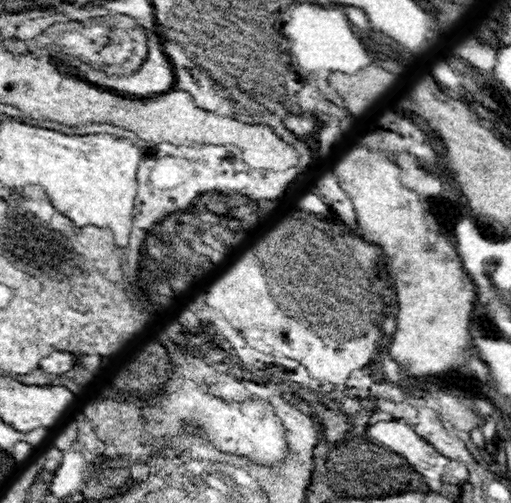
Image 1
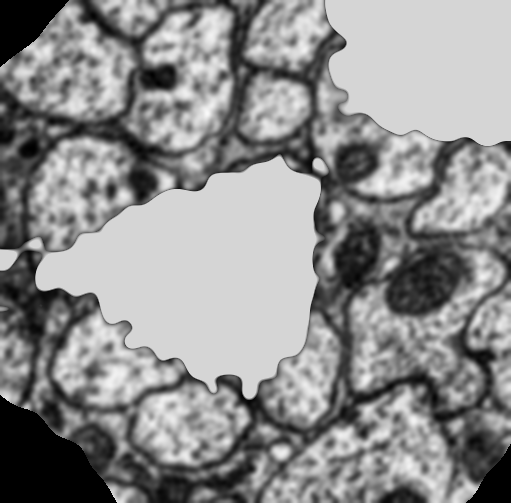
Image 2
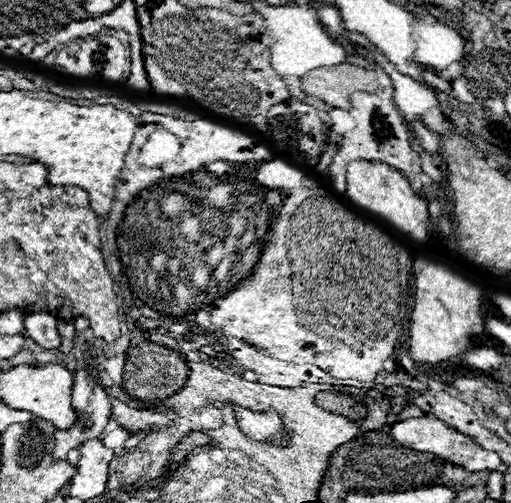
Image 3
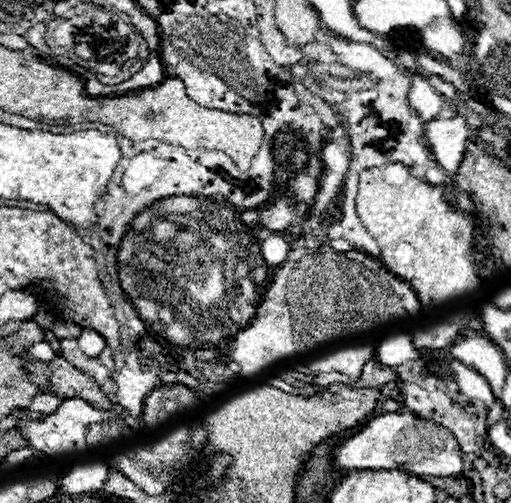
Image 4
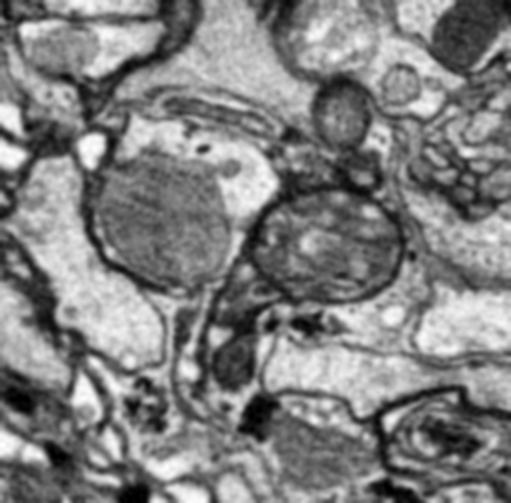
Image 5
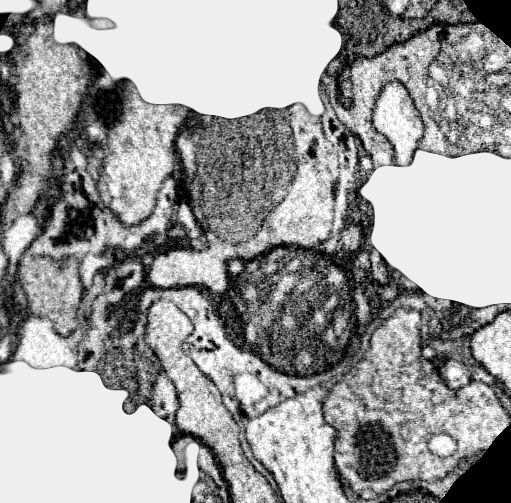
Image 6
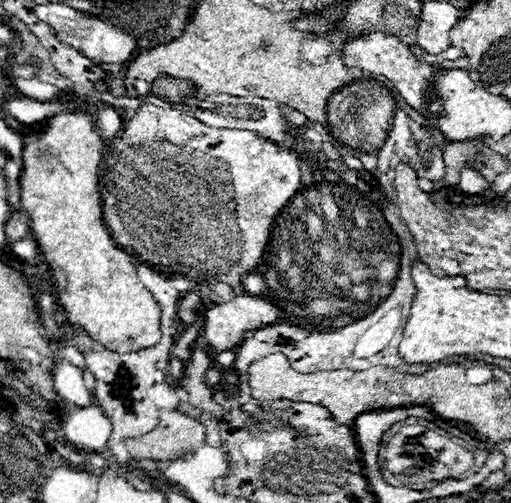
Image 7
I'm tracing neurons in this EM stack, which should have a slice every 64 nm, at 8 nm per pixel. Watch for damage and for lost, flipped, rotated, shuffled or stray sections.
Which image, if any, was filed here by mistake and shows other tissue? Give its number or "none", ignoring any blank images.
2

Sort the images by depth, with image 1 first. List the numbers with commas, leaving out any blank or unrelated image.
1, 6, 3, 7, 4, 5

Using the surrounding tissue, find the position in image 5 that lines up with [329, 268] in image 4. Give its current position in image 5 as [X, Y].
[186, 266]

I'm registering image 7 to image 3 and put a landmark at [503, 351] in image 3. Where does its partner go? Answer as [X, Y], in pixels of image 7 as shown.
[9, 117]

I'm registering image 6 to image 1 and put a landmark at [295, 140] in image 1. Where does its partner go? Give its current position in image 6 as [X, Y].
[139, 312]

